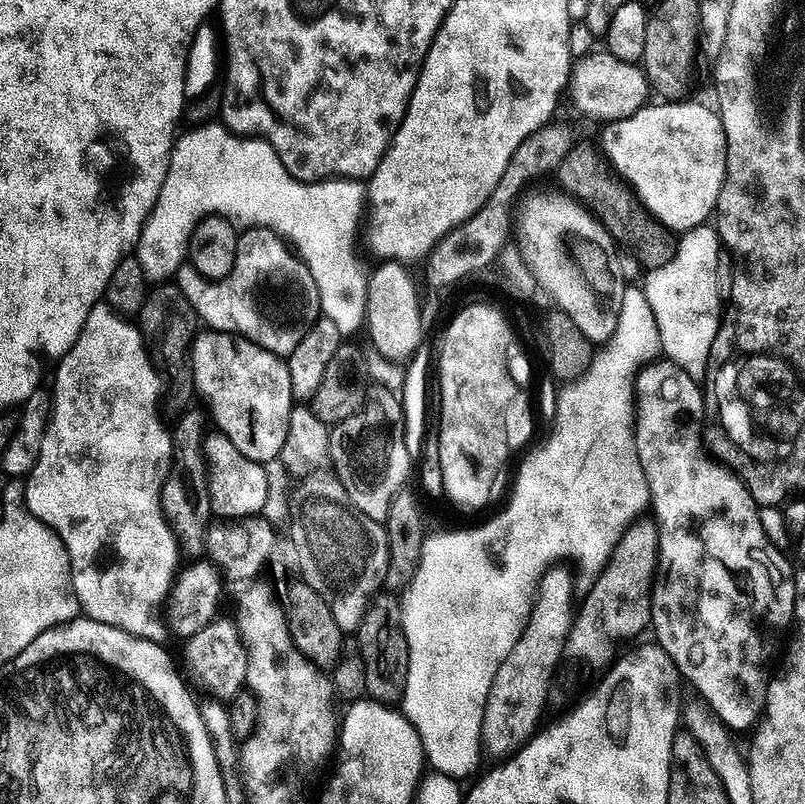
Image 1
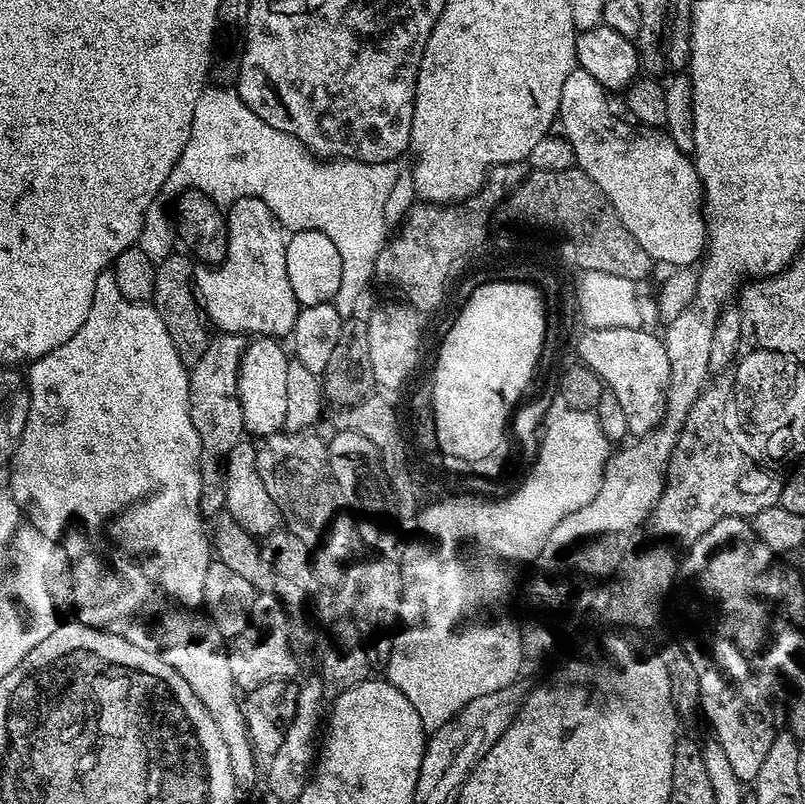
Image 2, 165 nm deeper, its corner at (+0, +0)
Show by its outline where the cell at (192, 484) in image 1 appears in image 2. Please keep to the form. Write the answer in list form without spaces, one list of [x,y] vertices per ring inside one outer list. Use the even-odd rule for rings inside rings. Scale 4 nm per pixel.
[[[224,334],[219,338],[221,340],[213,339],[206,354],[191,365],[188,377],[190,422],[194,422],[194,430],[198,430],[200,439],[200,506],[205,513],[225,511],[224,462],[228,452],[246,436],[238,394],[238,370],[246,344],[236,334]]]

